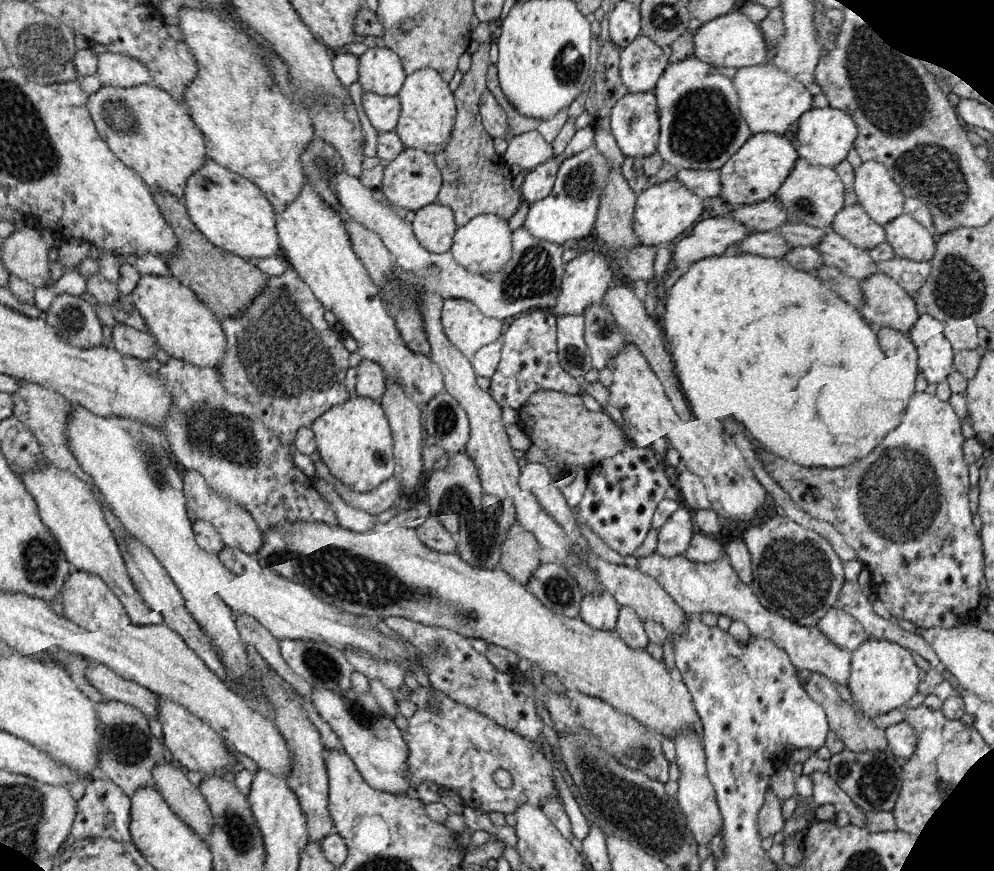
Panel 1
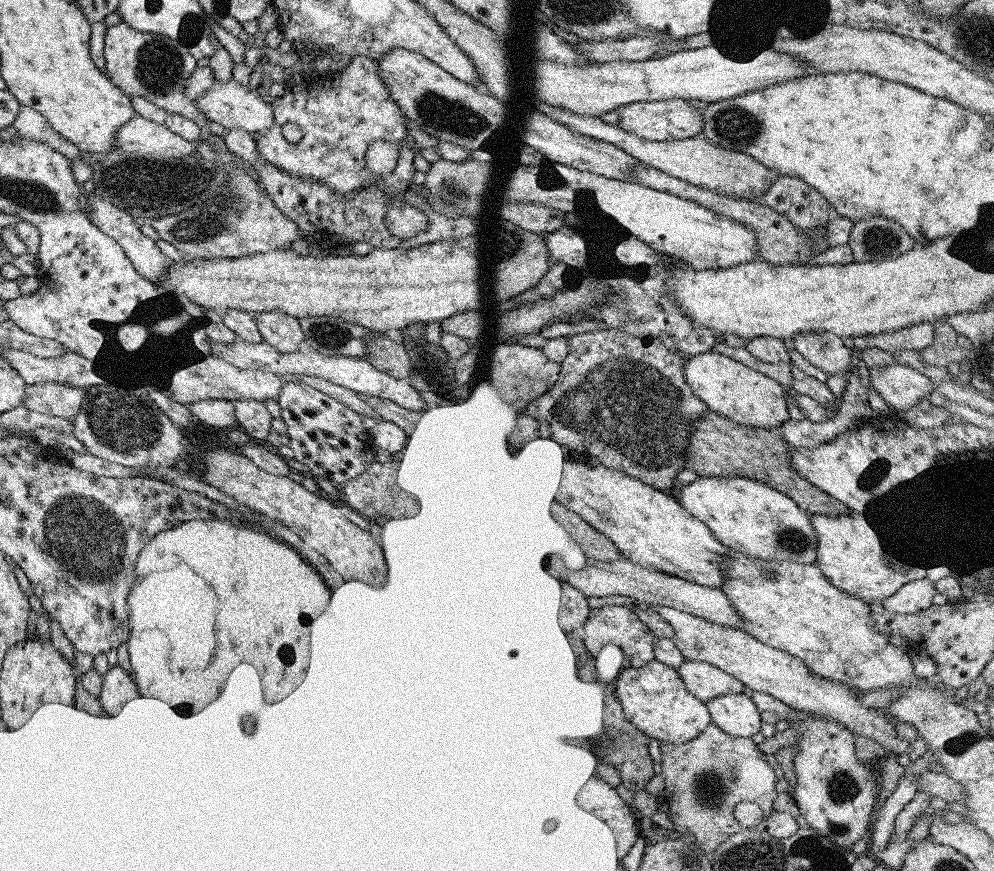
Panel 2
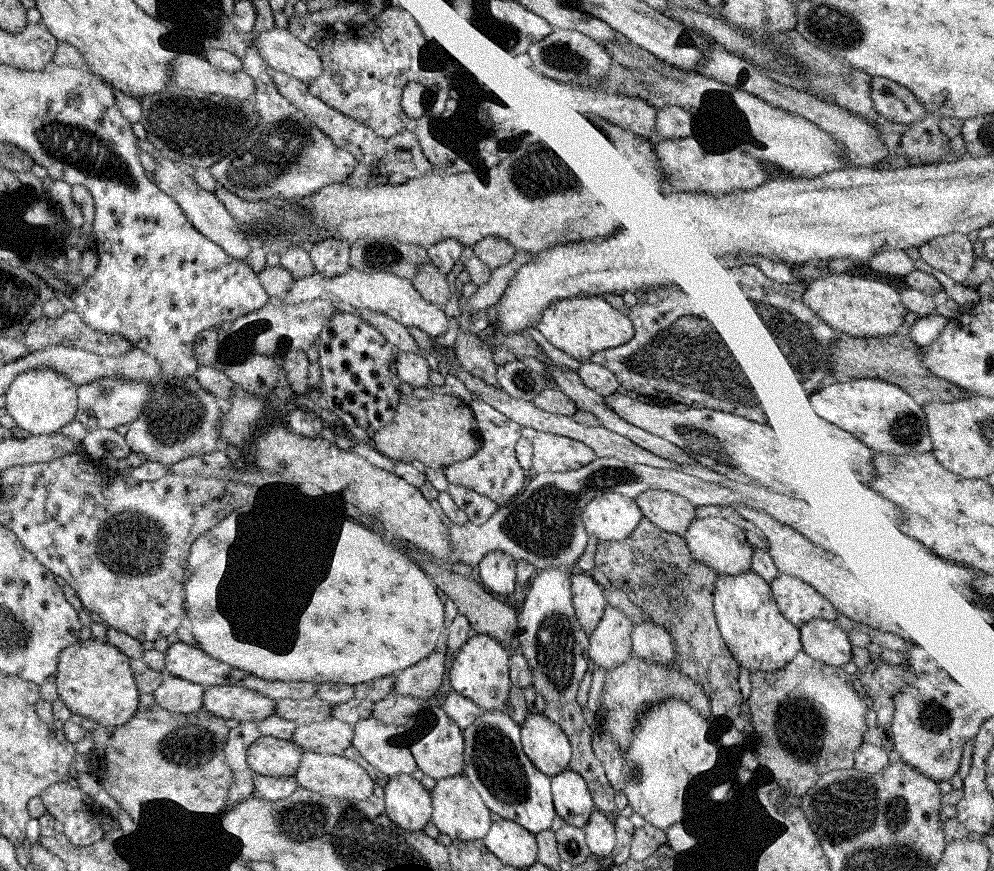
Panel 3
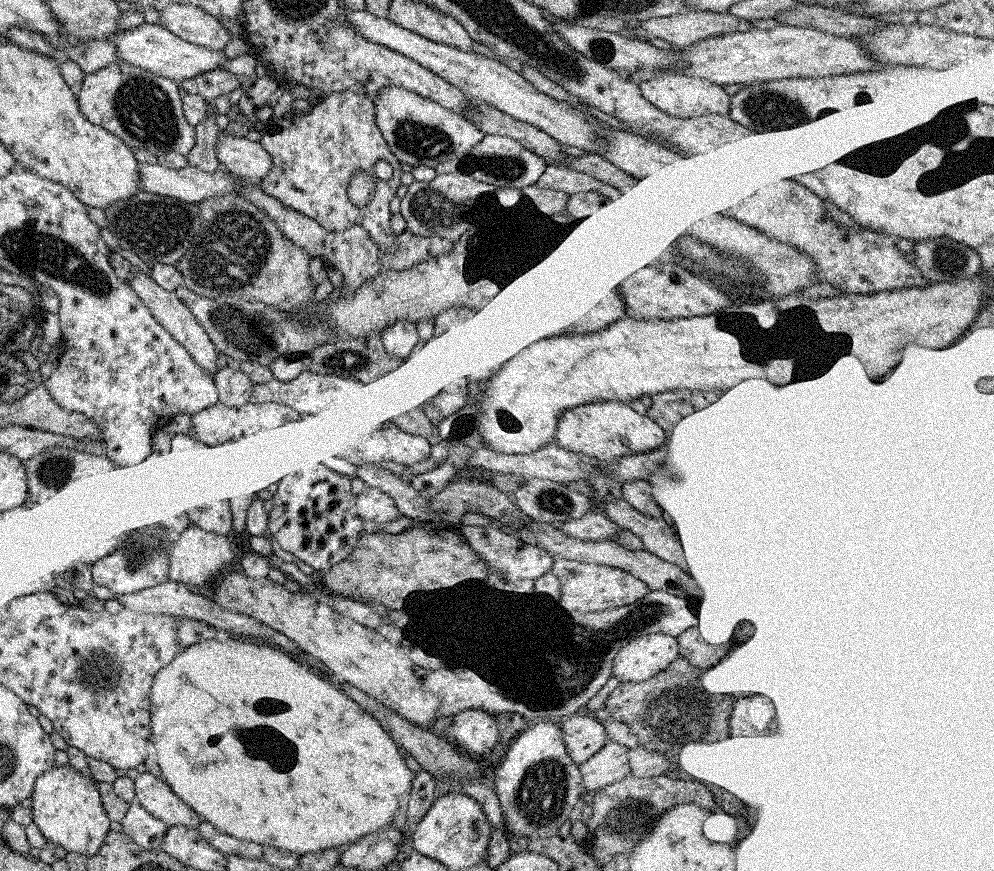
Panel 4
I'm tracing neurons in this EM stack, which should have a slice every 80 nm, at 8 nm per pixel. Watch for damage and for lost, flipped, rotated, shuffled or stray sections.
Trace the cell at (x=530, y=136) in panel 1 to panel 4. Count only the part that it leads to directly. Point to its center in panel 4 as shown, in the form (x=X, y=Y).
(x=608, y=766)

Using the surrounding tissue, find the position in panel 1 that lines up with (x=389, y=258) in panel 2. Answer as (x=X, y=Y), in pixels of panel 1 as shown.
(x=466, y=628)

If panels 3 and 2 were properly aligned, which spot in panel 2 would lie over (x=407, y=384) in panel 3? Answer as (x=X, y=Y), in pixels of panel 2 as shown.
(x=381, y=452)

